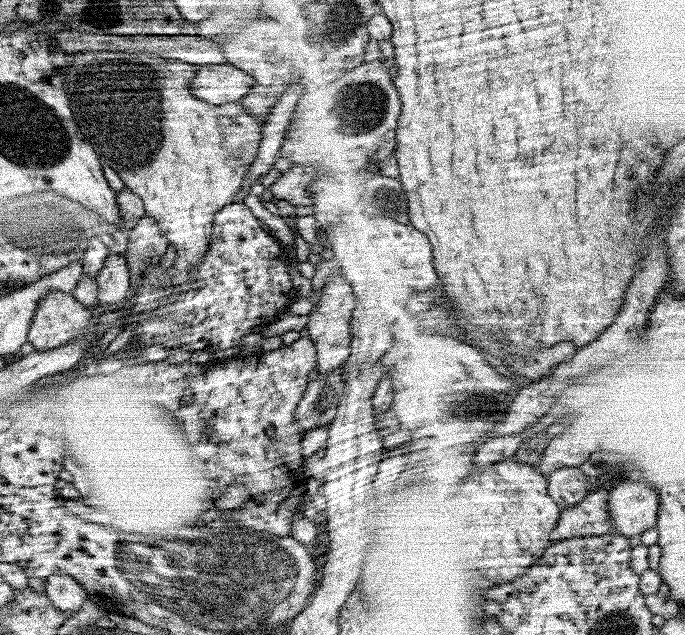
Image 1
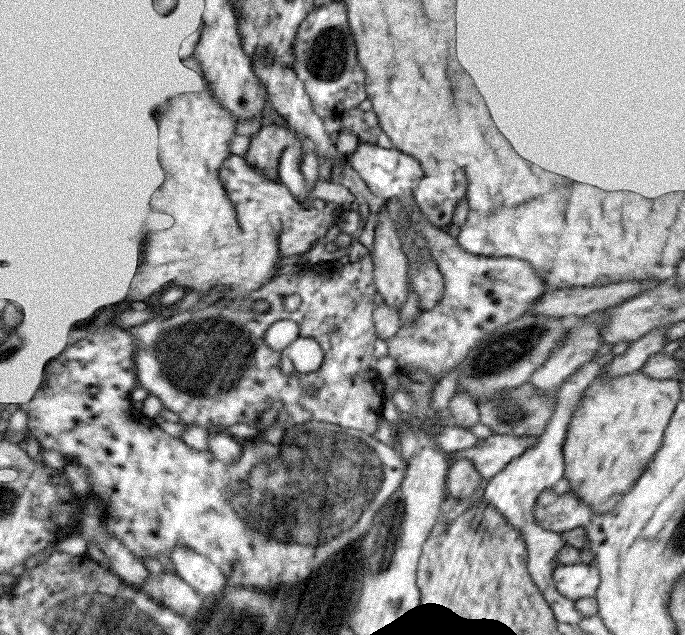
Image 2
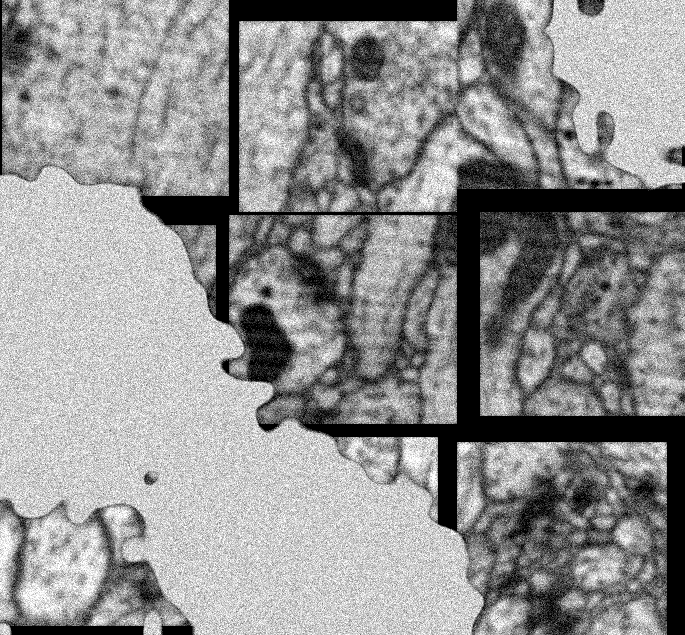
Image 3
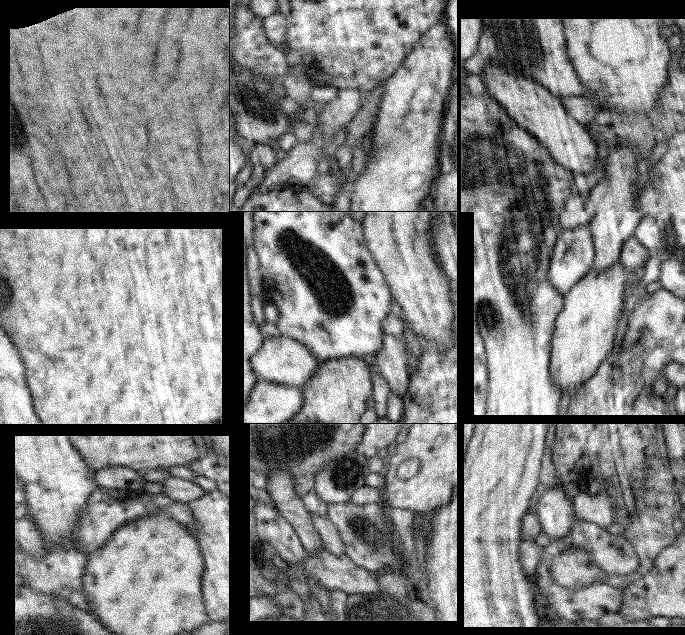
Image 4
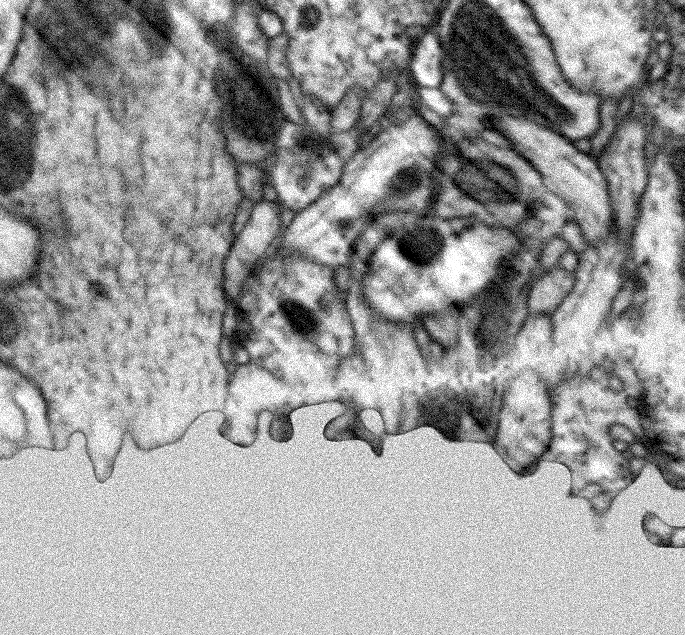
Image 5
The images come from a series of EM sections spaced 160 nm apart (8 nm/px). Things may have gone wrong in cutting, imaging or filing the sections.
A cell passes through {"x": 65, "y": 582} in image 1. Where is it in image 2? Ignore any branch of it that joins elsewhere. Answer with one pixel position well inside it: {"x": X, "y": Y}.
{"x": 200, "y": 574}

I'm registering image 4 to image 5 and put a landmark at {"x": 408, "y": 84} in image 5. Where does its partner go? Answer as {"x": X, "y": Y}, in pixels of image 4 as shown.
{"x": 433, "y": 41}

